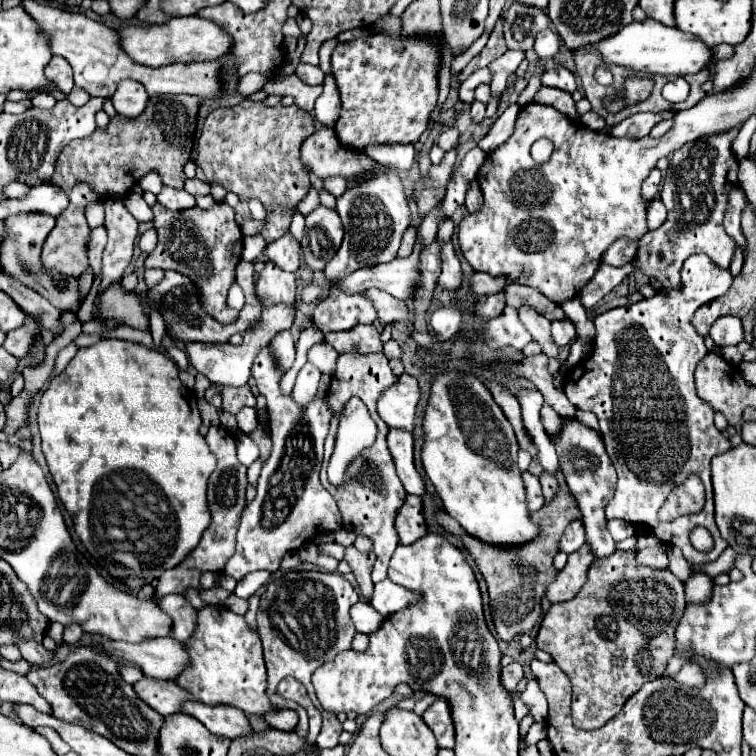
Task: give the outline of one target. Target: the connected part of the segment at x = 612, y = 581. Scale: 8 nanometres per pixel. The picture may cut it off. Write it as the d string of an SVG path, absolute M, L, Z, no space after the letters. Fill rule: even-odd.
M614 551L610 557L592 561L588 581L572 601L550 607L536 643L552 655L572 683L572 719L576 727L600 729L620 713L632 693L644 683L664 675L668 659L674 655L674 633L684 615L684 605L684 583L680 583L670 569L652 569L636 563L636 551Z

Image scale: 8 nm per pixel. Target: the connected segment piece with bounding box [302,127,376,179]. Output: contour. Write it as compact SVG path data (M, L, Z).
M328 127L316 131L304 141L302 161L322 179L334 175L354 179L356 175L370 171L376 165L370 157L352 149L348 151L344 149L344 145L340 147L340 141L336 141L336 133Z

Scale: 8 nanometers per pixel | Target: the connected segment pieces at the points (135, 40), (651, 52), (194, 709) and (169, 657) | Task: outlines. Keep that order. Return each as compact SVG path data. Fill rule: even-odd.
M174 17L164 25L142 25L124 27L118 31L124 51L138 63L150 67L164 67L172 63L194 63L194 61L214 61L228 55L232 49L232 37L214 21L204 17Z
M646 19L642 23L632 21L622 31L618 31L614 37L602 39L594 45L604 55L604 63L616 63L634 69L642 75L678 75L684 77L688 73L698 73L704 69L704 65L712 65L712 51L704 41L698 37L692 37L688 33L682 33L676 27L660 25L658 21Z
M188 701L184 705L184 713L196 717L210 733L214 733L218 737L240 739L240 737L252 735L252 727L240 709L232 709L226 705L210 707L204 703Z
M172 637L146 639L136 645L124 641L110 641L104 645L104 651L112 653L112 657L116 659L138 665L146 677L158 681L176 681L176 677L190 663L184 645L180 645Z

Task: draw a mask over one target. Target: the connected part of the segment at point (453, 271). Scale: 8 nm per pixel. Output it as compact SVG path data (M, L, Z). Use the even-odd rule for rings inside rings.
M438 237L434 239L440 243L440 259L442 259L442 273L440 273L440 279L438 283L448 289L450 293L456 291L460 285L462 285L462 269L460 269L460 261L454 253L454 245L452 241L440 241Z

